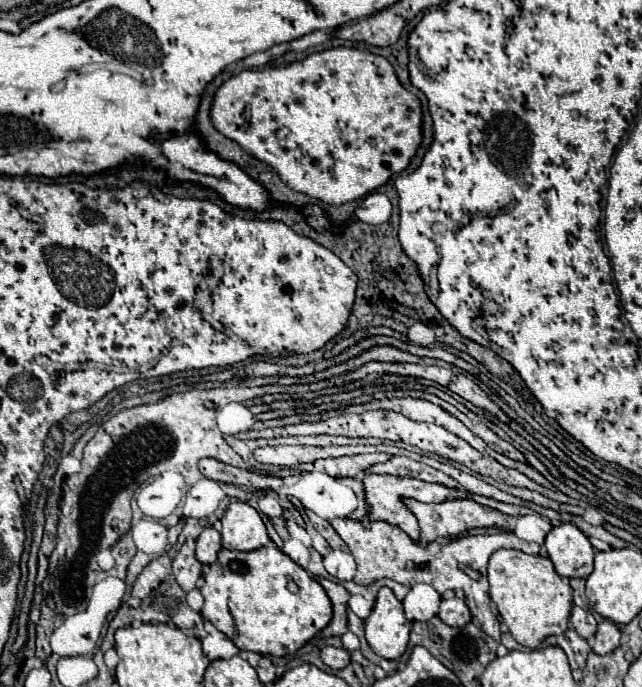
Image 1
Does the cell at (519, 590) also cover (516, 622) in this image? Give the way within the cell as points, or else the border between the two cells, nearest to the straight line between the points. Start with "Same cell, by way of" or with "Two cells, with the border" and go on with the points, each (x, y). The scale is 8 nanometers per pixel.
Same cell, by way of (518, 621)

